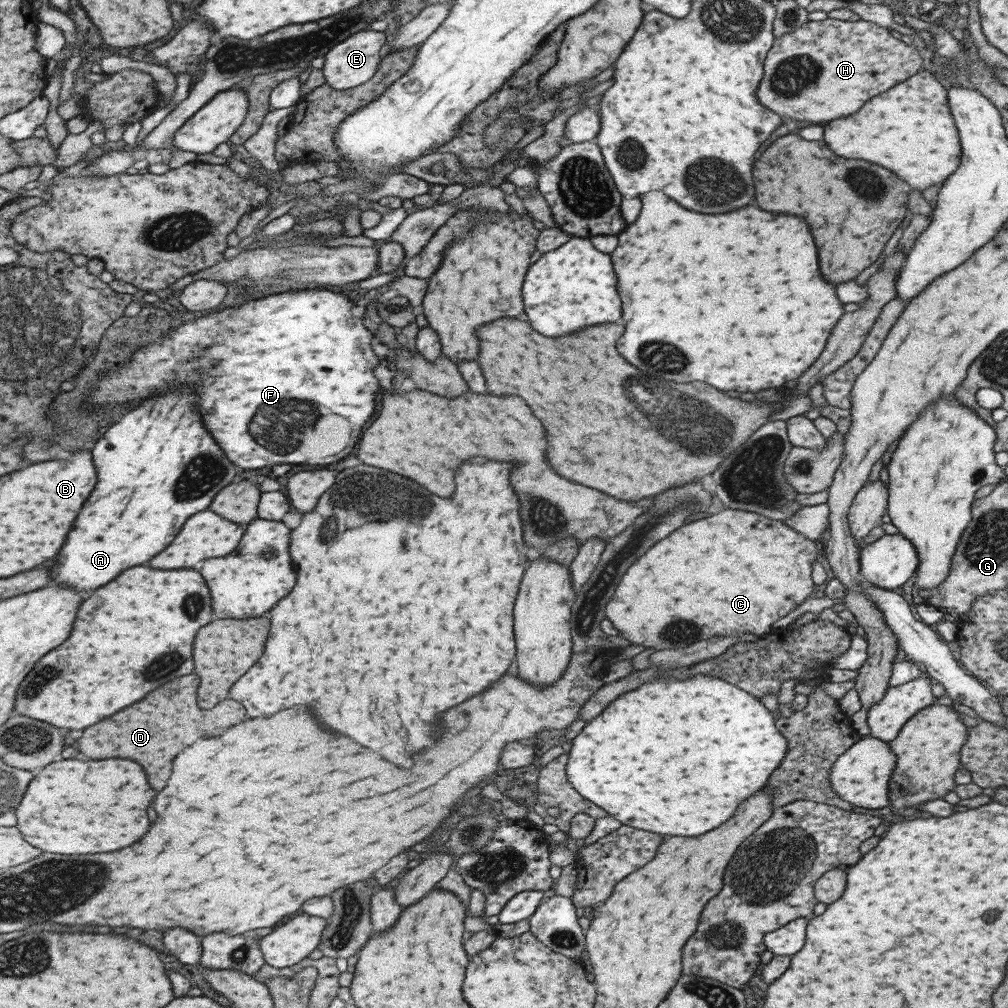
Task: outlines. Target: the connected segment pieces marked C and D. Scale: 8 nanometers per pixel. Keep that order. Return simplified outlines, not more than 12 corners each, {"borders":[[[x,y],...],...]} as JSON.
{"borders":[[[739,510],[633,562],[631,644],[763,635],[813,594],[815,543]],[[197,674],[87,728],[93,760],[139,760],[151,786],[199,738],[247,720],[237,700],[197,706]]]}

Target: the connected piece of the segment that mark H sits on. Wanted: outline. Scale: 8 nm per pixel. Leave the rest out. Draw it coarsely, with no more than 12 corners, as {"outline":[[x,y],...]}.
{"outline":[[859,20],[774,38],[755,98],[829,122],[921,68]]}

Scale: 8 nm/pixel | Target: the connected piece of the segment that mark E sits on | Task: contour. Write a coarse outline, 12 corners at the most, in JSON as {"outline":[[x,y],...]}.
{"outline":[[354,32],[324,54],[325,84],[347,90],[377,71],[385,34]]}

